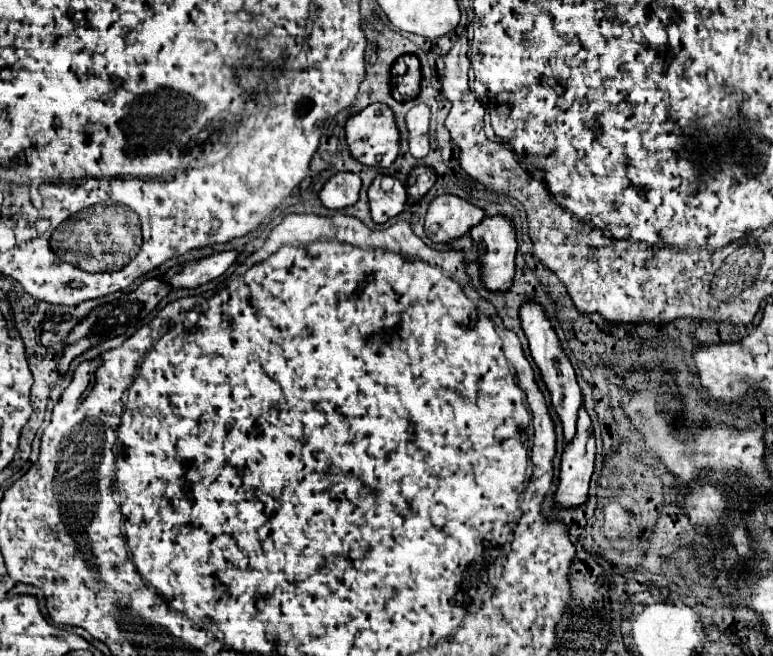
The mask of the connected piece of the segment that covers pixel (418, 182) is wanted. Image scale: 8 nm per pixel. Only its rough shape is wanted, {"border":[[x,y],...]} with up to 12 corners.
{"border":[[430,167],[408,175],[408,203],[420,201],[436,183]]}

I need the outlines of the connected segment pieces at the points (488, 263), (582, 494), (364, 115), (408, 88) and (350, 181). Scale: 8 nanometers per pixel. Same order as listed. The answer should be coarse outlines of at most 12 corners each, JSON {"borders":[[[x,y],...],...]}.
{"borders":[[[484,217],[470,229],[482,249],[482,283],[506,291],[514,277],[514,223]],[[582,405],[562,453],[558,505],[586,501],[594,471],[592,421]],[[372,103],[346,121],[352,155],[386,169],[400,131],[388,105]],[[416,55],[392,65],[396,101],[416,99],[422,69]],[[336,173],[320,191],[328,209],[358,201],[360,177]]]}

